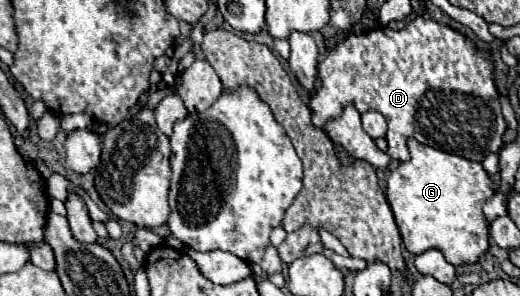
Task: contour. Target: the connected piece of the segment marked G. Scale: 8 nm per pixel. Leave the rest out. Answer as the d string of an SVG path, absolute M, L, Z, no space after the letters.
M409 138L407 146L411 152L411 160L391 170L391 176L387 180L387 200L393 210L405 248L415 256L423 254L425 250L437 248L443 252L445 260L453 266L477 262L489 248L489 230L481 212L487 196L493 194L493 184L489 180L489 174L483 170L479 162L471 162L461 156L447 154L443 150L435 150L431 146L417 142L415 138Z

